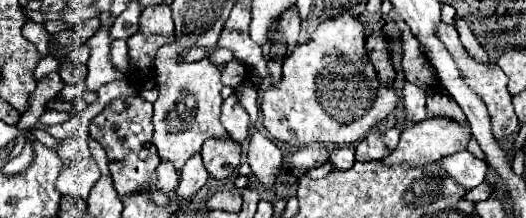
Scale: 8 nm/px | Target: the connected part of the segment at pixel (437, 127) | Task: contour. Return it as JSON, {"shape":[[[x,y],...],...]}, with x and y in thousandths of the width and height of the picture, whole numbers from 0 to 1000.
{"shape":[[[846,532],[816,541],[816,550],[804,550],[804,560],[793,560],[778,587],[770,587],[755,679],[747,688],[743,716],[736,716],[728,734],[728,752],[736,752],[736,761],[751,761],[751,752],[808,761],[816,743],[831,743],[835,725],[846,725],[850,706],[888,688],[892,642],[895,642],[895,587],[888,569],[873,569],[873,560],[865,560],[857,541],[846,541]]]}

